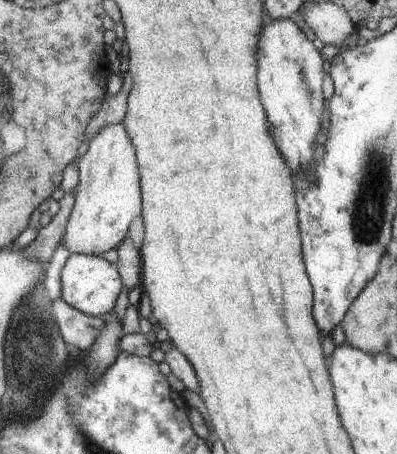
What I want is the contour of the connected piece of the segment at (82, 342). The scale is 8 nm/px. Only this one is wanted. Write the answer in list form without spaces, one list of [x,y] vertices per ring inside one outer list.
[[[63,299],[51,301],[51,307],[65,344],[74,344],[80,350],[88,350],[104,328],[102,318],[88,316]]]

